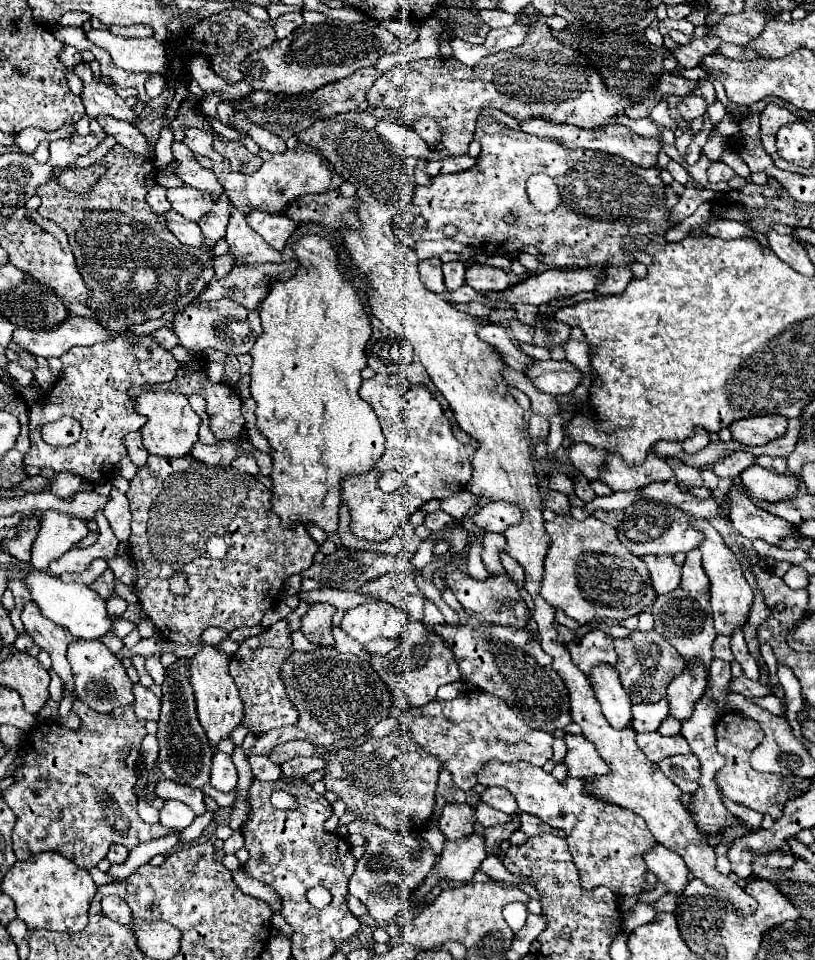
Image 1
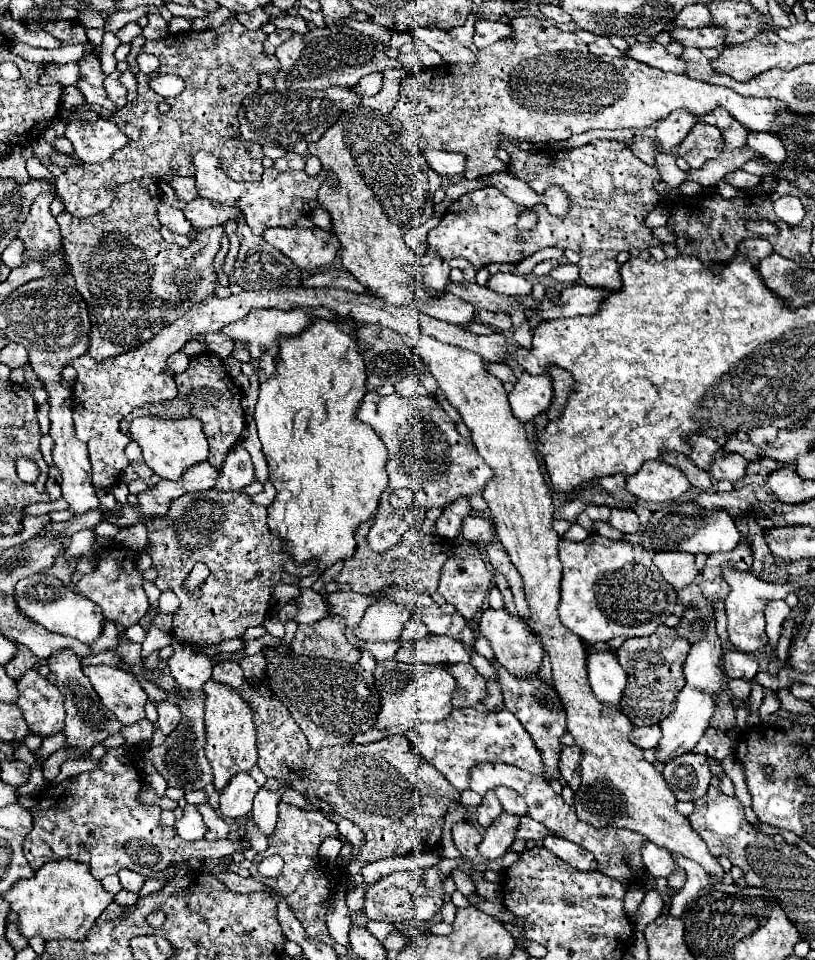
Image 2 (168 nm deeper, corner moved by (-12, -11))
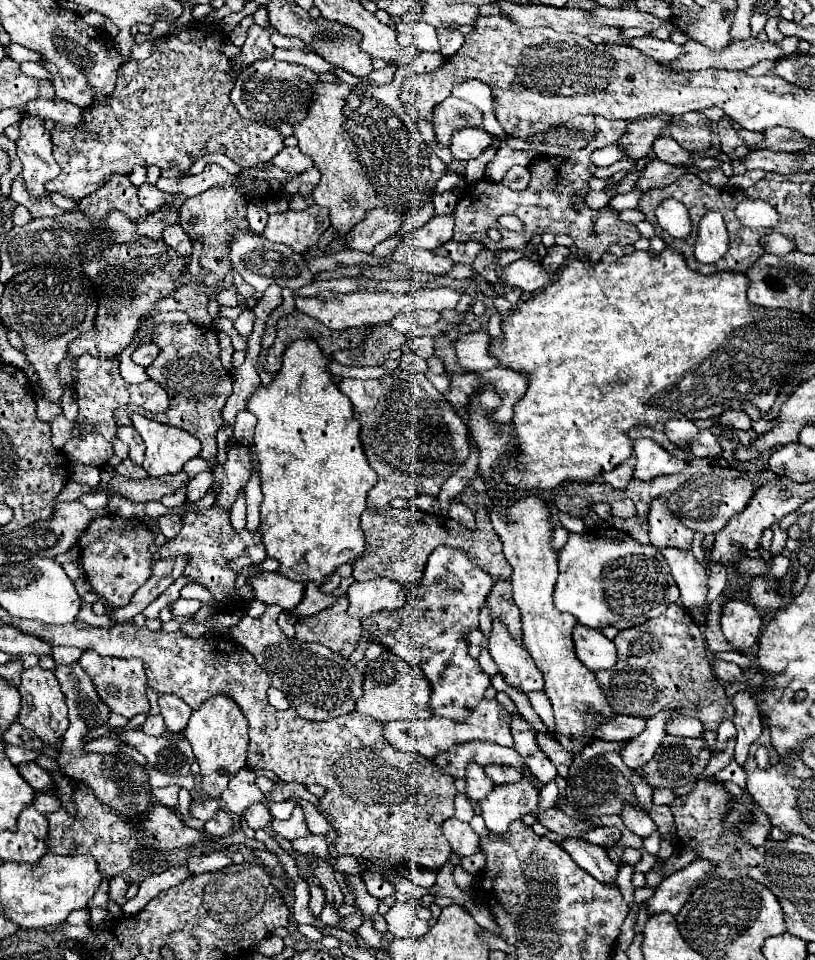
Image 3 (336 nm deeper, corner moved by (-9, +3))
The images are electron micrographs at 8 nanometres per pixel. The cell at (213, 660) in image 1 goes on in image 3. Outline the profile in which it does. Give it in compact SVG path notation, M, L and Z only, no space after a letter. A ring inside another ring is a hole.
M213 696L213 700L205 700L201 708L193 710L189 724L185 728L185 736L191 742L193 754L197 756L197 762L201 766L203 790L209 796L221 796L235 772L247 762L249 724L241 708L237 708L237 704L229 700L229 696Z

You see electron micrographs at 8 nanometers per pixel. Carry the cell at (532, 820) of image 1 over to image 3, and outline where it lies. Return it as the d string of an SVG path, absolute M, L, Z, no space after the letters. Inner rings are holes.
M565 838L559 844L585 872L595 876L599 882L615 882L615 876L619 868L607 858L607 852L603 846L591 844L583 838Z

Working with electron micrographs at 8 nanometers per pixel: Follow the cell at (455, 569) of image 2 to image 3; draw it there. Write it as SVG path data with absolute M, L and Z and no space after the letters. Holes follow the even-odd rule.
M439 546L431 552L427 566L425 566L425 580L427 582L419 584L417 598L409 598L403 608L389 610L389 612L375 612L369 618L363 618L361 620L363 630L365 630L363 638L369 632L371 640L385 644L395 656L399 656L423 670L423 674L427 676L427 680L433 686L429 704L431 704L435 716L445 716L451 720L465 720L471 714L471 710L479 704L479 700L483 698L483 692L491 686L491 678L481 670L479 662L475 658L471 658L467 652L465 634L471 628L479 628L481 604L489 596L491 586L495 582L489 574L485 574L485 570L481 570L477 564L473 564L465 552L455 552L455 548L445 548L445 546Z

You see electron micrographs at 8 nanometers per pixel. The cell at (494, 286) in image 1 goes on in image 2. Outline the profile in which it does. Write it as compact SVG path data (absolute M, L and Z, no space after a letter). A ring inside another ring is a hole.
M494 274L488 280L488 288L504 296L524 296L532 292L532 282L520 274Z

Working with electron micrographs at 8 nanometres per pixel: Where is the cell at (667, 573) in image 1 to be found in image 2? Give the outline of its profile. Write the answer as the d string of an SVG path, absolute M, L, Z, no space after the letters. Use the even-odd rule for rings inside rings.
M676 550L654 552L652 562L660 568L662 576L676 590L692 584L698 576L698 570L694 566L694 554L690 554L690 552L676 552Z

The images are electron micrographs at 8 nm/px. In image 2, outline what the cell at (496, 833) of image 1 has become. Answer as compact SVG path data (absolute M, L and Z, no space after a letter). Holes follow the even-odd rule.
M522 816L520 826L518 826L518 832L516 832L516 838L522 838L522 840L536 840L536 842L540 842L544 836L552 836L552 832L550 832L544 824L532 820L530 816Z

